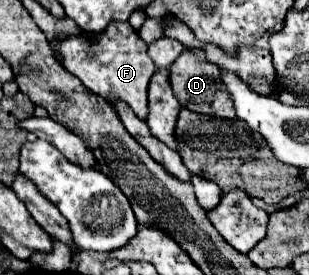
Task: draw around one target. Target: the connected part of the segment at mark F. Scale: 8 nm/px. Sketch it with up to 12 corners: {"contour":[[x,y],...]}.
{"contour":[[127,21],[51,41],[63,67],[147,117],[155,63]]}

